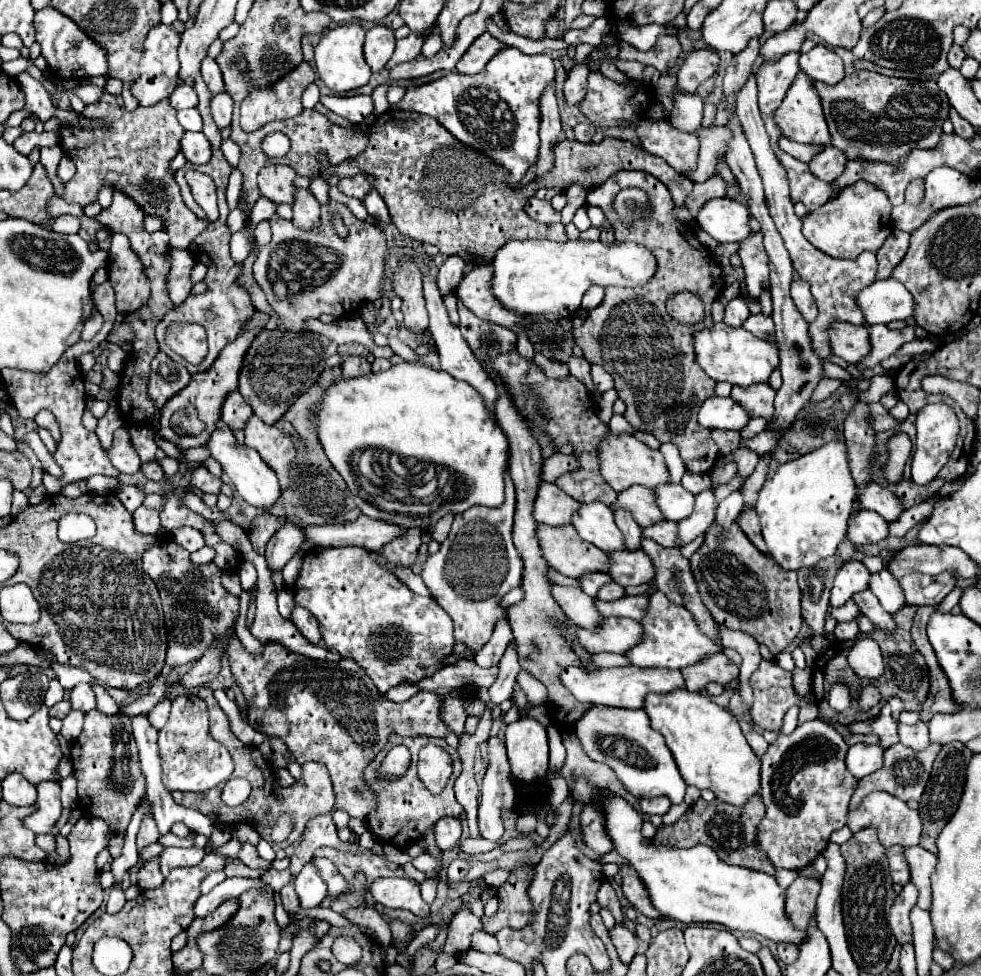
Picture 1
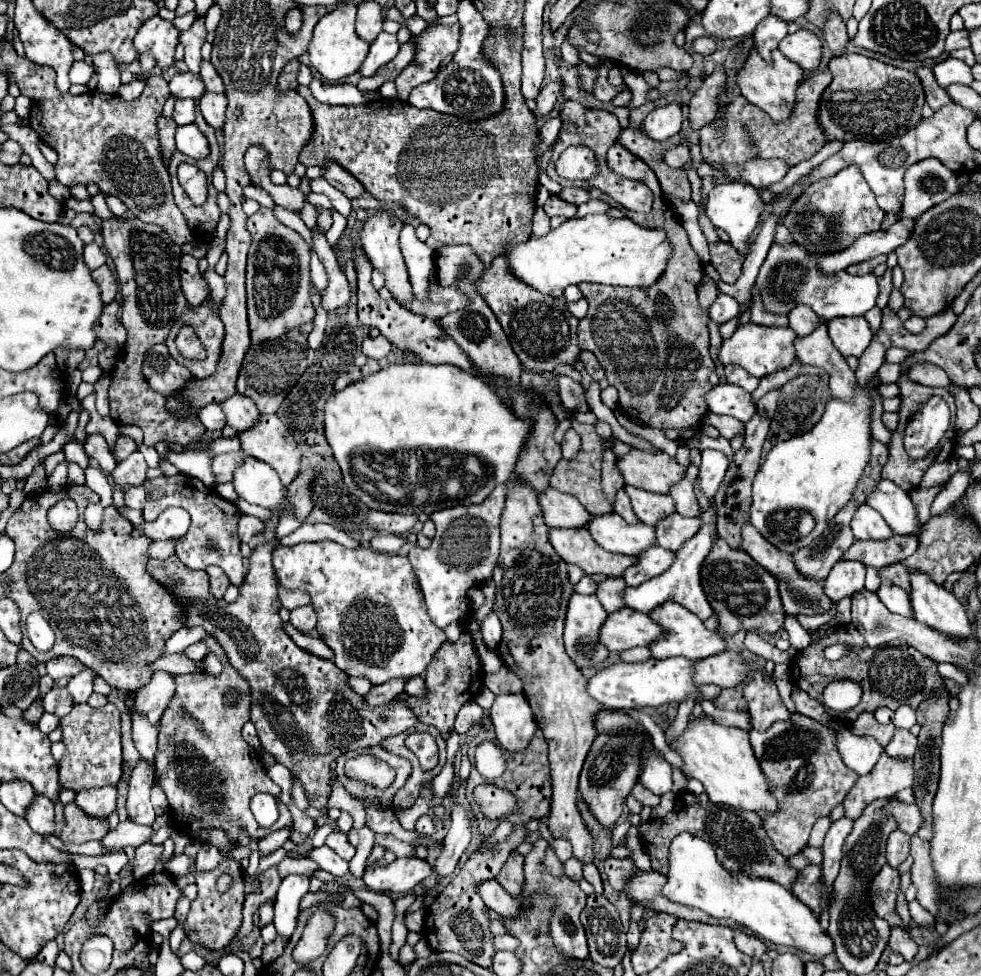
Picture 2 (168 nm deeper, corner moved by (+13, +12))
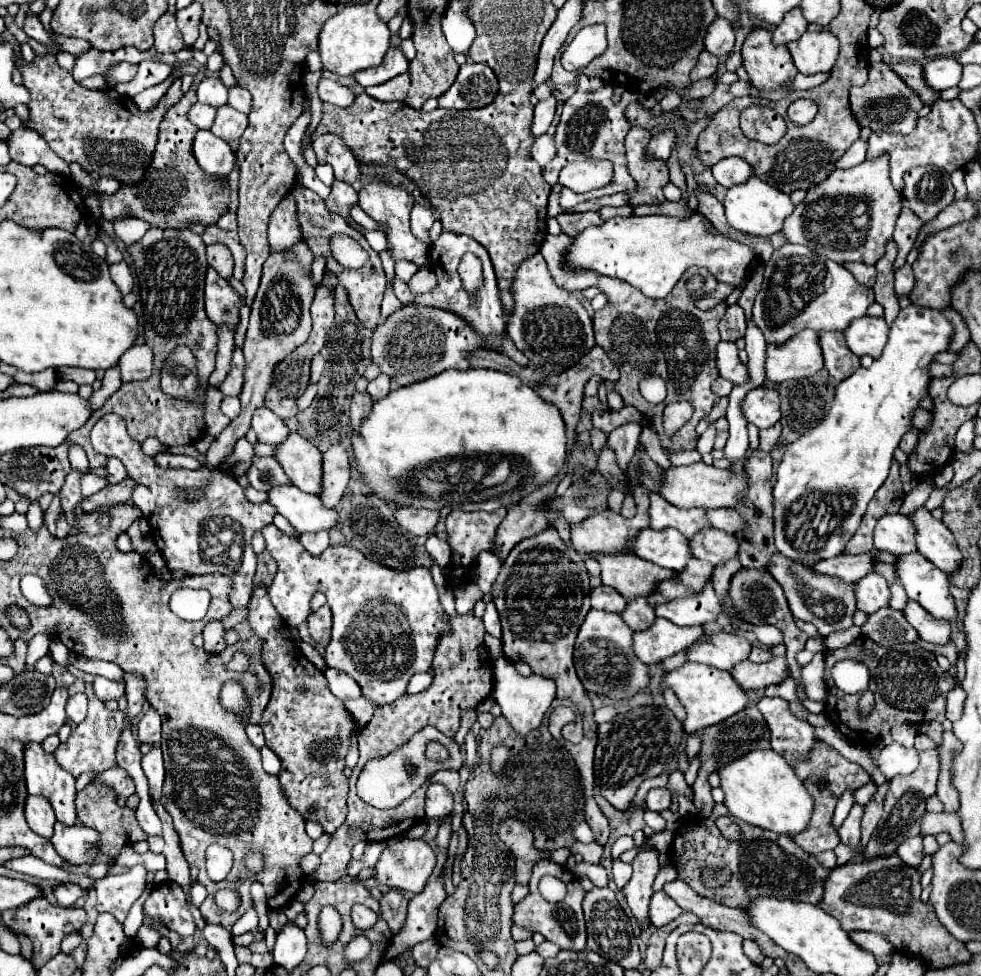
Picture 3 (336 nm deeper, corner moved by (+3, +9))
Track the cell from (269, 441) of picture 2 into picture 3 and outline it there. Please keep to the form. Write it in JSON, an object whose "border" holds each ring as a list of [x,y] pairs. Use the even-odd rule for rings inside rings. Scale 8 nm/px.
{"border":[[[289,432],[287,440],[275,446],[273,456],[297,488],[309,494],[319,494],[321,452],[315,444],[297,432]]]}

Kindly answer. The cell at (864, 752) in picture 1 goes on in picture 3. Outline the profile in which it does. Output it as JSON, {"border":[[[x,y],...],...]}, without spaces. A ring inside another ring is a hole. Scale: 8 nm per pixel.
{"border":[[[891,742],[885,748],[881,748],[879,760],[877,760],[877,766],[885,778],[893,778],[897,774],[911,772],[917,768],[917,764],[919,762],[917,762],[915,748],[903,748],[897,742]]]}

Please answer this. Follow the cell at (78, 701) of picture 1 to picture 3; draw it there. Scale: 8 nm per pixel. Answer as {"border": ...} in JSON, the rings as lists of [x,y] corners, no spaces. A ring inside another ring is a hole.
{"border":[[[93,676],[93,692],[95,692],[95,696],[99,698],[99,700],[117,700],[117,698],[121,698],[123,694],[125,694],[125,688],[123,688],[123,684],[119,684],[119,682],[113,682],[113,680],[109,680],[109,678],[105,678],[105,676]]]}

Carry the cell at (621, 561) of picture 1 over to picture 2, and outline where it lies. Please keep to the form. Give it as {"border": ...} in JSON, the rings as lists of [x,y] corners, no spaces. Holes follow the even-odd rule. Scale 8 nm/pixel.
{"border":[[[653,545],[653,549],[649,547],[645,553],[639,555],[639,563],[625,571],[627,585],[637,587],[643,581],[649,581],[649,579],[665,573],[673,565],[673,557],[675,557],[673,551],[661,549],[659,545]]]}

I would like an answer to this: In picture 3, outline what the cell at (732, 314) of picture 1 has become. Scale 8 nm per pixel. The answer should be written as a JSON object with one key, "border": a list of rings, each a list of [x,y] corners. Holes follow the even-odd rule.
{"border":[[[731,304],[719,322],[721,340],[739,340],[745,334],[745,314],[739,304]]]}

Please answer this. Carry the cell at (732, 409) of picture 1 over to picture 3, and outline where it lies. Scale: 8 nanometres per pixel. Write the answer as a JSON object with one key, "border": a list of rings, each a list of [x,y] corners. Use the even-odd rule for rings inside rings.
{"border":[[[755,388],[741,402],[743,416],[757,428],[769,428],[779,422],[779,394],[775,388]]]}

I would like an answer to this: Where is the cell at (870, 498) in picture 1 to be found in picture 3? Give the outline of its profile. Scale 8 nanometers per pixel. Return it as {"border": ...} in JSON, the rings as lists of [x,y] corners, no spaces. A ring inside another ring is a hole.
{"border":[[[917,508],[911,514],[907,514],[907,518],[915,526],[917,552],[931,560],[945,574],[955,572],[961,560],[961,552],[947,526],[941,520],[933,518],[927,508]]]}

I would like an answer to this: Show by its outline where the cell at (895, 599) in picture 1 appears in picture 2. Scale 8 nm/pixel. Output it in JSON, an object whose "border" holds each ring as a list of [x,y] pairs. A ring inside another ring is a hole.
{"border":[[[881,581],[881,587],[877,591],[879,599],[885,603],[885,607],[891,611],[891,613],[897,613],[901,617],[909,617],[913,619],[913,609],[911,609],[911,601],[909,601],[909,595],[895,587],[893,583],[889,581]]]}

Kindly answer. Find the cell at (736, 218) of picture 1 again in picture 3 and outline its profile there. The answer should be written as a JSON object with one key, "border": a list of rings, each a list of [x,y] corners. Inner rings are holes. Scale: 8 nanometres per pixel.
{"border":[[[751,178],[751,180],[747,180],[747,184],[729,188],[727,196],[723,200],[723,206],[725,206],[725,216],[727,216],[729,226],[733,230],[739,230],[739,232],[745,232],[751,236],[771,236],[771,234],[779,232],[783,228],[783,220],[795,210],[791,198],[785,192],[771,188],[769,184],[765,184],[759,178]]]}

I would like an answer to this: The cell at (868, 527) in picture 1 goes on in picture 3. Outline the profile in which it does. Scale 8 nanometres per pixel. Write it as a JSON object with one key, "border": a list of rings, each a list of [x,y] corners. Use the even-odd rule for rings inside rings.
{"border":[[[903,514],[881,516],[873,530],[873,542],[877,550],[885,550],[897,556],[917,550],[913,538],[913,524]]]}

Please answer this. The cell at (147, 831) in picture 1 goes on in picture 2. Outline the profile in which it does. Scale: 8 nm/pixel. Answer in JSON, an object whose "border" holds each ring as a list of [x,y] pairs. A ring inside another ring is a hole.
{"border":[[[139,759],[129,781],[129,799],[127,799],[127,811],[129,817],[135,823],[153,823],[155,811],[151,805],[151,785],[153,785],[155,771],[149,761]]]}

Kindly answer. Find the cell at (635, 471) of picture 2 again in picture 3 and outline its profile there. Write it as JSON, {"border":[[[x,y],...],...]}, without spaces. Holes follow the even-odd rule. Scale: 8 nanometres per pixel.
{"border":[[[695,462],[689,466],[671,466],[663,470],[663,482],[659,494],[677,508],[733,508],[743,494],[743,472],[729,474],[729,470],[717,470],[703,462]]]}

